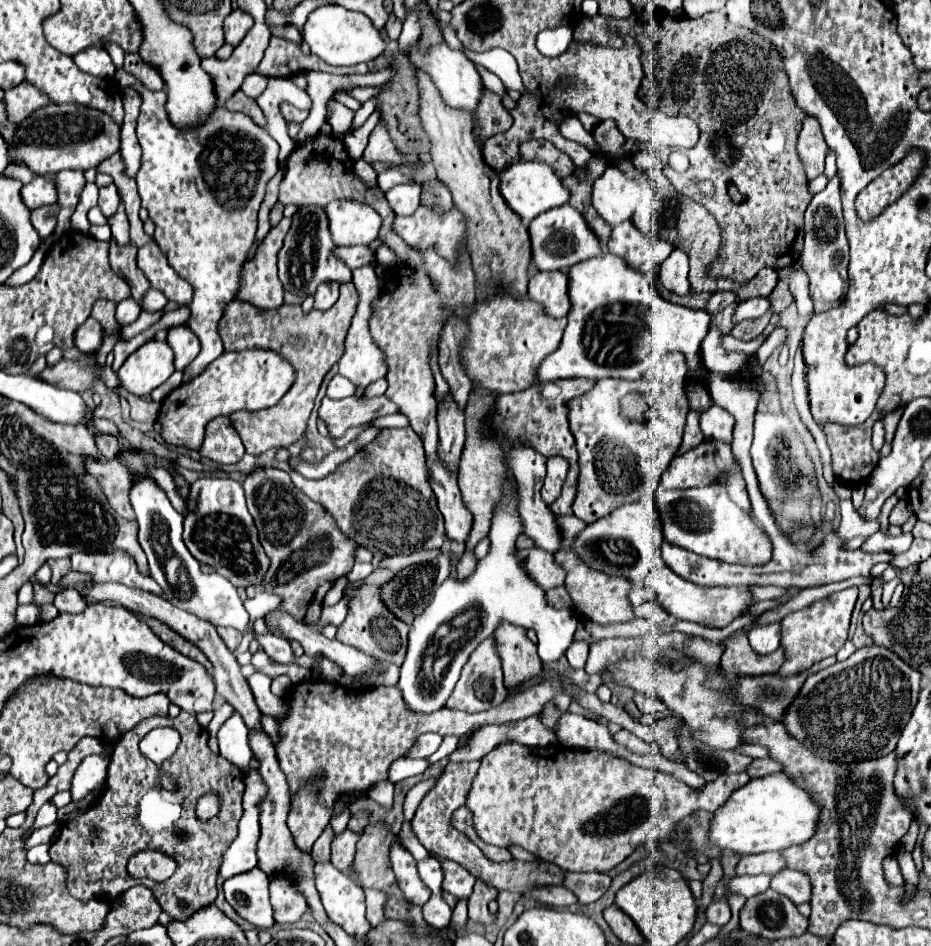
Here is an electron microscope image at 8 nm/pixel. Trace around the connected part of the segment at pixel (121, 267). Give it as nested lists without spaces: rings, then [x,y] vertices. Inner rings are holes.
[[[110,240],[110,264],[112,270],[122,276],[130,288],[132,288],[132,298],[140,304],[144,294],[148,292],[150,284],[146,280],[146,276],[142,274],[142,270],[136,266],[136,244],[128,242],[126,246],[118,246],[116,240]]]

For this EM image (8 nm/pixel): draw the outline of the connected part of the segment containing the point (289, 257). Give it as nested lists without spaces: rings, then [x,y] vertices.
[[[298,206],[292,216],[292,226],[284,238],[284,246],[280,248],[280,282],[284,290],[306,298],[314,294],[322,280],[338,280],[340,284],[350,280],[350,268],[334,254],[336,244],[330,236],[328,216],[322,206]]]

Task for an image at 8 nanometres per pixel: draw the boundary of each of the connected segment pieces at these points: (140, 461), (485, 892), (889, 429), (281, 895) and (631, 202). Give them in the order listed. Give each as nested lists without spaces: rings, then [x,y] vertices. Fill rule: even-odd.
[[[124,452],[124,458],[114,458],[114,460],[86,460],[86,468],[90,474],[94,474],[102,488],[104,494],[108,496],[110,506],[126,520],[134,520],[134,510],[130,508],[130,500],[128,500],[128,492],[130,492],[130,476],[134,472],[142,472],[146,474],[146,462],[156,462],[158,466],[166,468],[172,472],[176,486],[178,486],[178,494],[184,498],[188,496],[188,484],[184,482],[184,478],[174,474],[174,464],[164,460],[164,458],[156,458],[152,454],[144,454],[144,452]],[[124,458],[128,458],[132,464],[124,464]]]
[[[476,880],[476,886],[474,886],[474,892],[470,894],[468,898],[468,916],[476,922],[482,922],[482,924],[492,924],[494,922],[494,914],[488,912],[488,902],[490,900],[496,900],[496,894],[498,890],[482,880]]]
[[[894,408],[892,412],[888,412],[888,414],[884,416],[884,424],[886,424],[886,440],[888,440],[888,442],[892,442],[894,428],[896,428],[896,424],[898,424],[902,412],[904,412],[904,408]]]
[[[282,880],[270,882],[270,904],[274,908],[276,924],[294,924],[306,912],[306,900],[296,888],[290,884],[282,884]]]
[[[608,166],[606,172],[594,182],[592,204],[594,208],[598,208],[598,214],[610,222],[610,226],[630,220],[638,200],[638,182],[634,178],[628,178],[616,166]]]

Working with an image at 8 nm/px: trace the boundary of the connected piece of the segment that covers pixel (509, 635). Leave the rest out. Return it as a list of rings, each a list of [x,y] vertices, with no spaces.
[[[502,624],[496,632],[498,652],[502,656],[506,688],[524,684],[542,672],[542,660],[536,646],[528,640],[526,630],[514,624]]]

